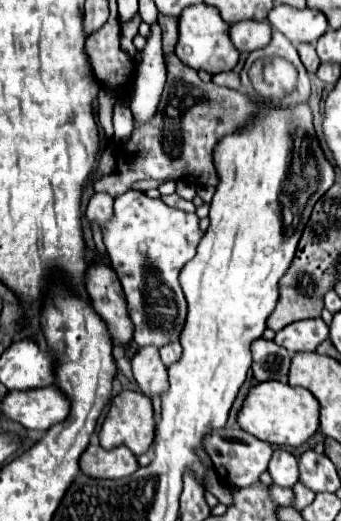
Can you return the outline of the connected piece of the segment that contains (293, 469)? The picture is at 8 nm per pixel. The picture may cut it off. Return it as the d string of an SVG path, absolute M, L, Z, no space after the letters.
M285 448L273 450L273 456L269 460L267 470L273 478L273 484L277 484L277 486L289 486L291 488L297 482L297 458Z

